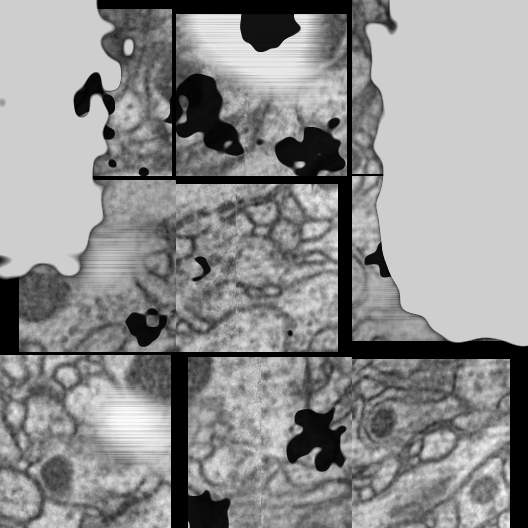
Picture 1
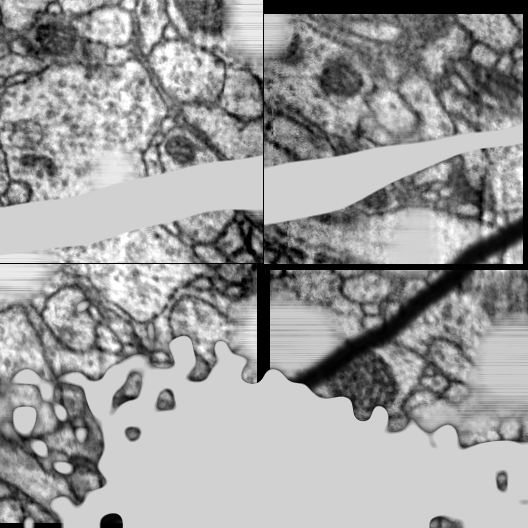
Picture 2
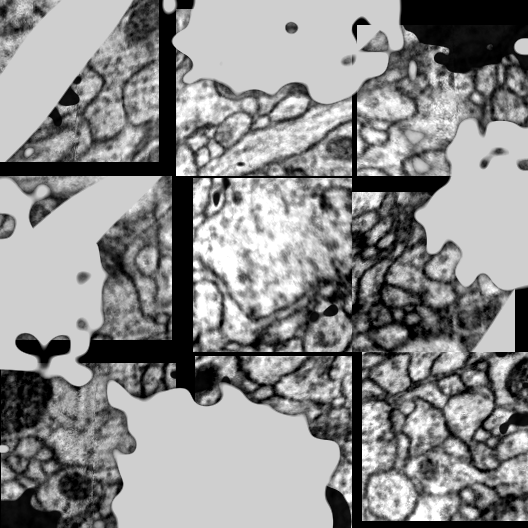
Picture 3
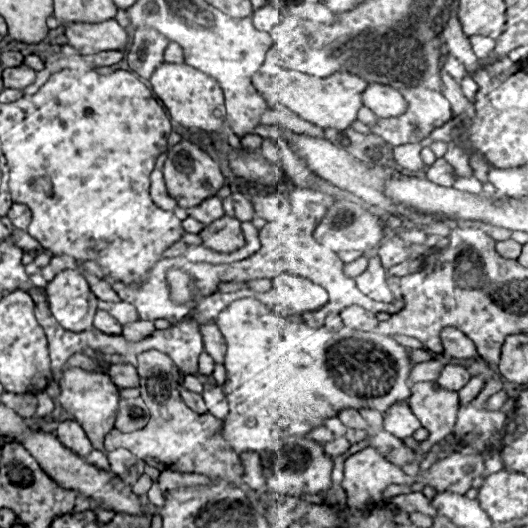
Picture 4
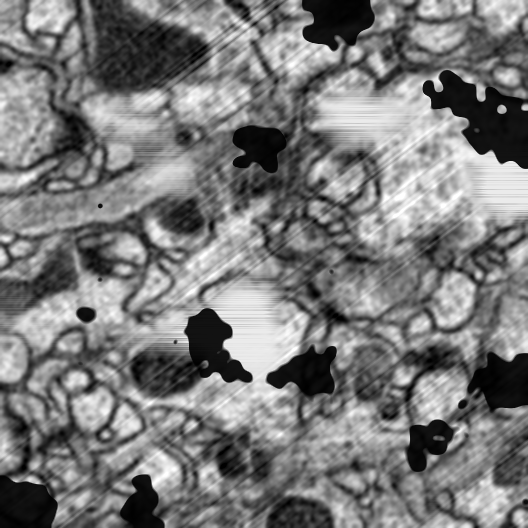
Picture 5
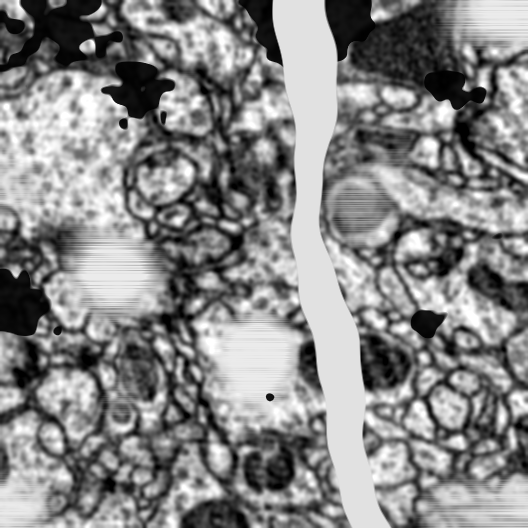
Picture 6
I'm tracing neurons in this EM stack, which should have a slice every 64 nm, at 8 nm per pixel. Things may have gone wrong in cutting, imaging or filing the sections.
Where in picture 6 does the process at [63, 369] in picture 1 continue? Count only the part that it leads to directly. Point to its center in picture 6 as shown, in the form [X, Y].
[463, 380]

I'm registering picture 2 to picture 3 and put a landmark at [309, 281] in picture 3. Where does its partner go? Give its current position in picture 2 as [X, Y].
[84, 276]

